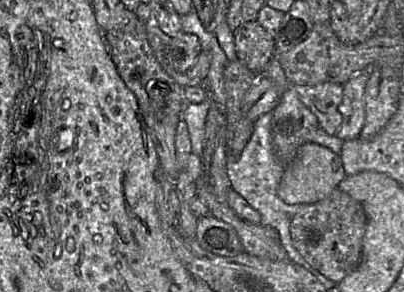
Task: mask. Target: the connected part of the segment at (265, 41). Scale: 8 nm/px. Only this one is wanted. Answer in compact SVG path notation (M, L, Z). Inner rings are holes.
M256 20L242 24L234 31L237 59L256 75L263 75L274 57L274 39Z

